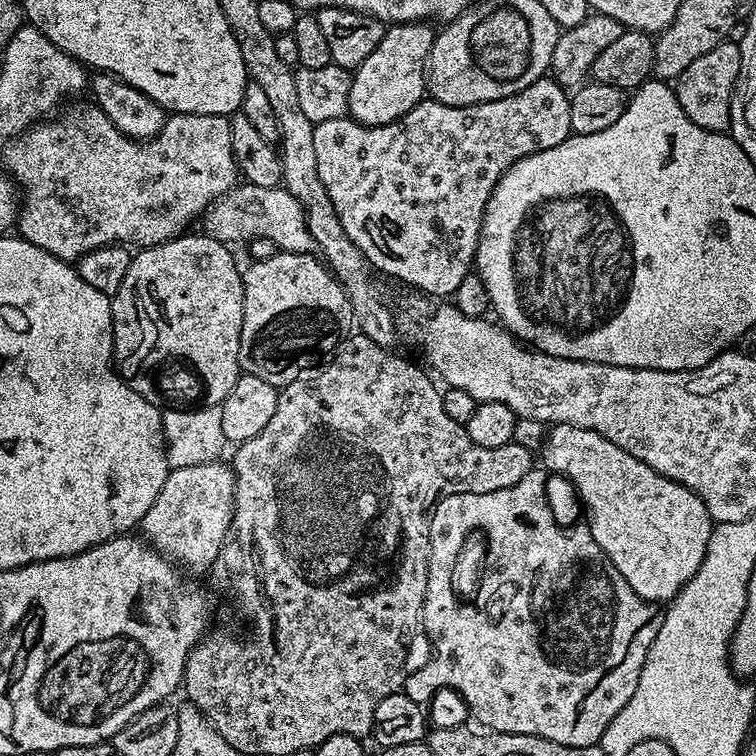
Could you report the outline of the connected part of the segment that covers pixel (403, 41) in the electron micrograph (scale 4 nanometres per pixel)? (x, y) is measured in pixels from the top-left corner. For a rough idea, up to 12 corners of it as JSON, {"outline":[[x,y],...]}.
{"outline":[[433,25],[385,27],[351,73],[348,116],[366,126],[425,99]]}

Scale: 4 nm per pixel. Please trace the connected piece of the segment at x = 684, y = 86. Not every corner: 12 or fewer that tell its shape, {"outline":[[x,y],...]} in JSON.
{"outline":[[739,43],[694,58],[674,81],[690,122],[732,127]]}

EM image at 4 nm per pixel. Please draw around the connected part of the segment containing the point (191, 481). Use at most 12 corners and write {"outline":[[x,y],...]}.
{"outline":[[173,468],[142,521],[177,566],[209,571],[230,530],[236,475]]}

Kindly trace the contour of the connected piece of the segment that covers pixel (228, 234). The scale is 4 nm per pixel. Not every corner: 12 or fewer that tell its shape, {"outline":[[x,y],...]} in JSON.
{"outline":[[237,183],[207,209],[203,235],[270,238],[312,252],[302,206],[282,186]]}

